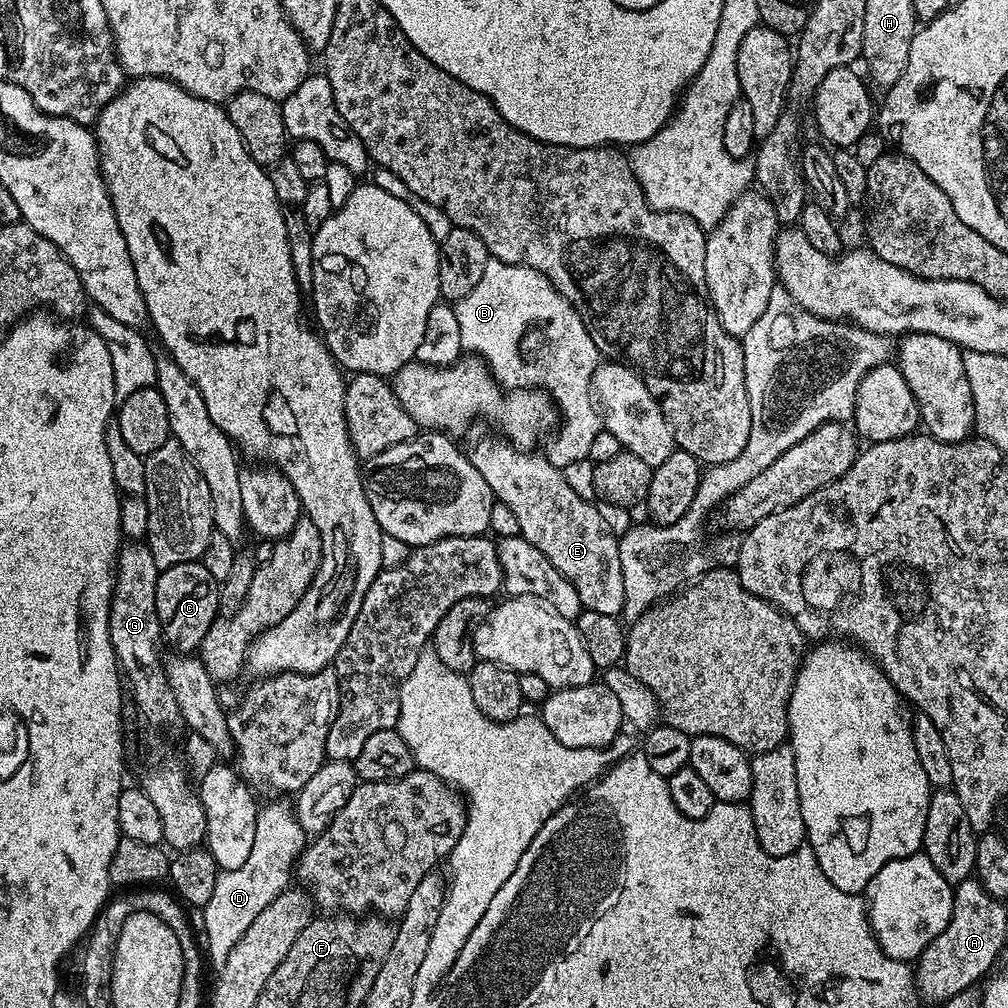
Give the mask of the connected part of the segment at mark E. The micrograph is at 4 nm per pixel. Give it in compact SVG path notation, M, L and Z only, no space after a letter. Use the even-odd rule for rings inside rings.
M476 440L472 444L472 449L467 449L466 455L468 460L478 470L478 474L482 474L482 478L486 478L486 486L490 486L493 497L499 503L510 506L511 512L518 518L518 526L520 527L520 535L526 538L526 542L530 542L530 546L538 546L538 550L542 550L542 554L546 554L546 558L550 558L550 562L554 566L554 570L558 570L563 576L569 580L578 592L578 598L581 600L584 608L590 610L598 610L598 614L610 614L619 617L624 610L624 587L622 586L622 562L618 558L618 550L620 549L620 541L617 533L613 532L611 526L604 520L604 513L591 500L583 500L578 494L574 494L574 490L570 490L570 482L564 480L564 473L559 468L555 468L548 460L547 455L537 453L532 450L521 450L507 442L499 442L495 444L492 440Z

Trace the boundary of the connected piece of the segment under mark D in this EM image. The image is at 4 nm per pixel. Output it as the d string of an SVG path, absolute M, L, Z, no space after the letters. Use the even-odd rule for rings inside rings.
M280 804L264 805L257 811L253 849L245 865L216 875L213 897L204 905L201 914L204 924L204 948L209 963L219 968L237 945L238 938L249 929L262 910L289 887L296 861L306 847L306 833L295 815ZM289 878L289 880L288 880Z

